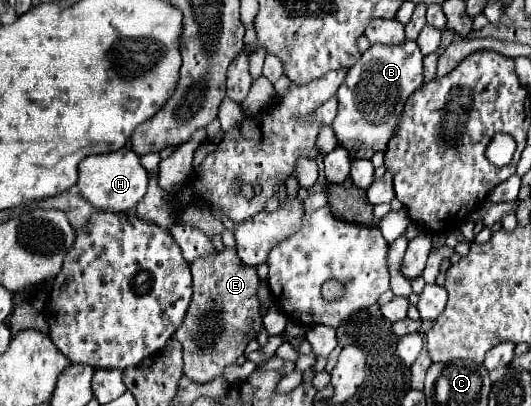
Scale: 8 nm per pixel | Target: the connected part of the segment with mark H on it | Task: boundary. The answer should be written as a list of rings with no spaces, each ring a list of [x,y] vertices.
[[[121,148],[109,154],[93,154],[79,162],[79,188],[83,198],[87,198],[99,210],[125,212],[139,204],[147,192],[147,170],[141,166],[139,156],[131,148]]]

